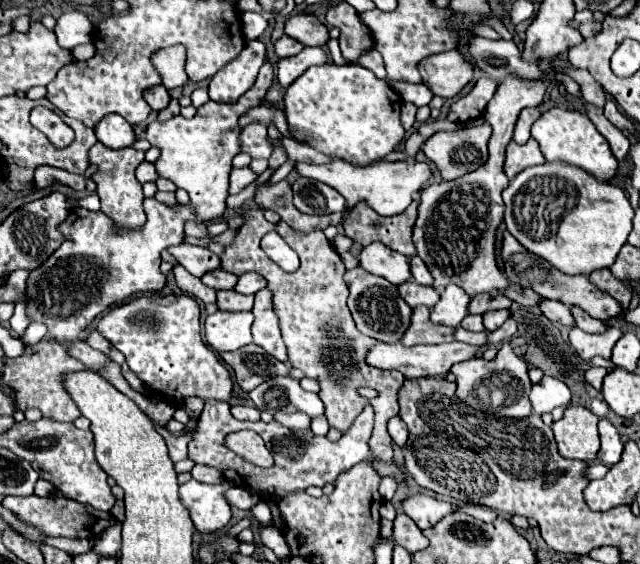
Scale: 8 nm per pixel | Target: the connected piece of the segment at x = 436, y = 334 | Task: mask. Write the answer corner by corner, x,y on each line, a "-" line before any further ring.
418,306
412,310
412,324
408,326
408,332
402,336
404,346
416,346
416,344
442,344
452,342
452,328
432,324
430,322
430,310
426,306

